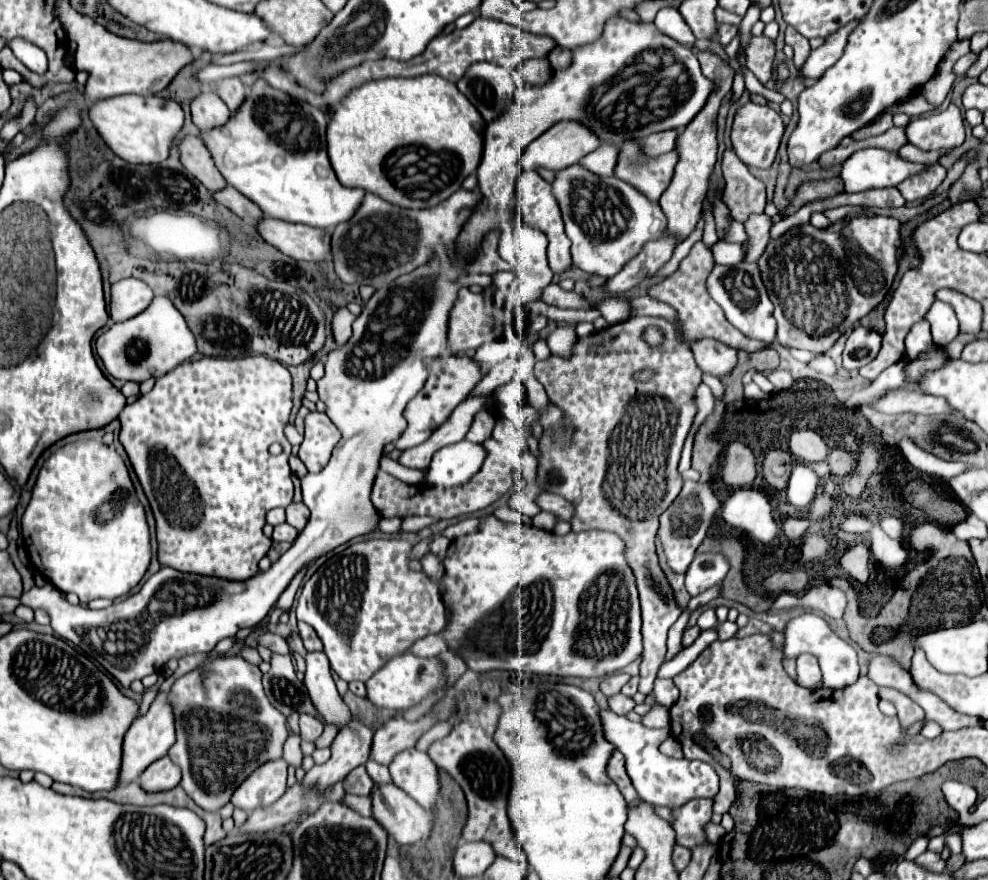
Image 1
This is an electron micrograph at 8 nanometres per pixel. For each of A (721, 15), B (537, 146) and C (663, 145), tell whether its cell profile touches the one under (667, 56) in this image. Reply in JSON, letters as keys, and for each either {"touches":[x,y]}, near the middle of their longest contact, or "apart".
{"A":"apart","B":{"touches":[561,122]},"C":{"touches":[659,131]}}

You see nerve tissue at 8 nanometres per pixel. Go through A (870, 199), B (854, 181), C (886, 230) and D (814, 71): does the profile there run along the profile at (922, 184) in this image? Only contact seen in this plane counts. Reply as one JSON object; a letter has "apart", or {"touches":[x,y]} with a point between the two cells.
{"A":{"touches":[901,194]},"B":{"touches":[911,175]},"C":"apart","D":"apart"}

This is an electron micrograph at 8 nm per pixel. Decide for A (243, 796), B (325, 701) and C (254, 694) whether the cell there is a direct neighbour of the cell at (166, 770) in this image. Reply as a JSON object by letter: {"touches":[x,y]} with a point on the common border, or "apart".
{"A":"apart","B":"apart","C":{"touches":[177,765]}}

